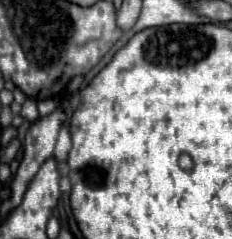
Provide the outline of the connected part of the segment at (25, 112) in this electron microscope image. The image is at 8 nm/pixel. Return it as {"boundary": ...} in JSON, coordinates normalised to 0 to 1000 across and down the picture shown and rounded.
{"boundary":[[[116,410],[95,444],[86,464],[86,481],[103,494],[103,502],[142,510],[164,494],[164,460],[155,418]]]}

